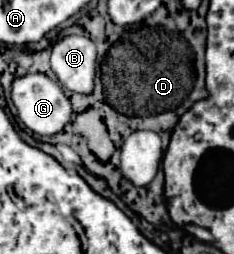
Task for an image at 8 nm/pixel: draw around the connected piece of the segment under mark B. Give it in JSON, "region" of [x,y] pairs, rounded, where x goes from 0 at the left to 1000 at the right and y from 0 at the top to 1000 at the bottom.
{"region":[[[282,142],[239,165],[222,181],[214,260],[274,346],[359,378],[402,362],[419,213],[376,142]]]}

